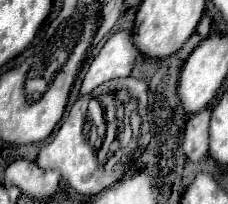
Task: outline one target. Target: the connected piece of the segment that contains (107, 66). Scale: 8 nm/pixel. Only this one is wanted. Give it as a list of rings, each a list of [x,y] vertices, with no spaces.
[[[118,30],[114,36],[108,38],[108,42],[98,52],[98,56],[92,60],[92,64],[86,72],[86,78],[82,82],[80,94],[88,94],[96,86],[100,86],[108,80],[130,76],[130,72],[136,66],[138,56],[140,56],[140,52],[134,46],[132,32]]]

